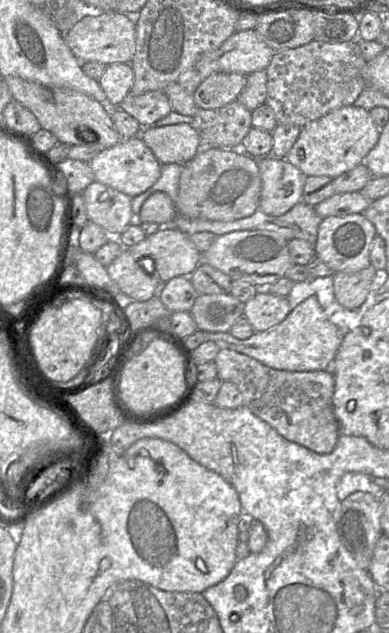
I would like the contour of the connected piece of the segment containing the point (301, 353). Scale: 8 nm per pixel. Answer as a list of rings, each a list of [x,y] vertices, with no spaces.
[[[312,295],[299,303],[278,325],[265,331],[255,332],[248,339],[235,338],[229,332],[205,332],[205,339],[215,342],[220,349],[237,351],[273,369],[296,372],[329,370],[344,336],[342,331],[328,319],[316,295]]]

